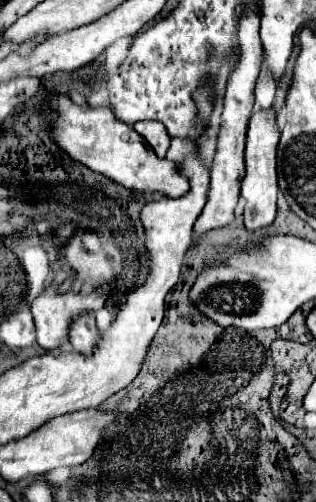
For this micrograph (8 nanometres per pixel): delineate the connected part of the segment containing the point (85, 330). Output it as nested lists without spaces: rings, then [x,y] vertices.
[[[82,314],[74,320],[74,324],[70,326],[70,342],[74,346],[74,352],[80,354],[92,354],[94,346],[98,346],[98,338],[100,332],[94,324],[94,316],[92,314]]]

